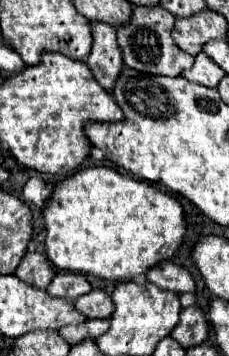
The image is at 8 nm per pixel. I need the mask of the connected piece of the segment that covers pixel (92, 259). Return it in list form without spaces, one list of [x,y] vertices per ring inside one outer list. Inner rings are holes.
[[[104,166],[78,170],[56,184],[50,202],[44,206],[44,228],[48,232],[46,254],[56,268],[118,282],[132,280],[134,276],[146,274],[152,266],[170,260],[186,236],[184,210],[174,196],[148,182],[134,180]]]

